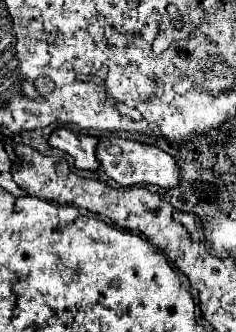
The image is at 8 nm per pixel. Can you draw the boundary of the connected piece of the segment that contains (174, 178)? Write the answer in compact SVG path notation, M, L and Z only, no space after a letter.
M102 137L96 149L96 155L104 173L122 187L158 185L162 189L174 189L176 185L180 185L180 167L168 153L164 153L158 147L144 145L138 141L118 139L118 137Z

